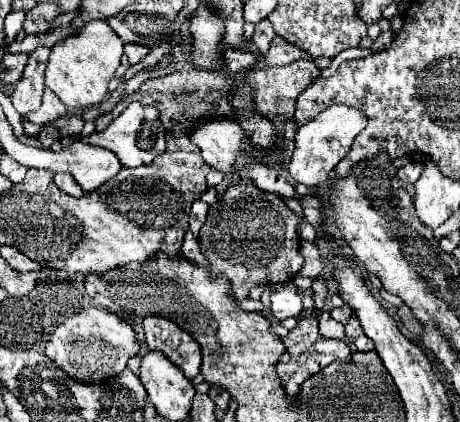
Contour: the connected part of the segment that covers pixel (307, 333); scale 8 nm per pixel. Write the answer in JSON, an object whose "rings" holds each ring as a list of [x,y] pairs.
{"rings":[[[316,313],[308,319],[300,319],[298,325],[288,333],[288,337],[282,337],[284,345],[286,345],[286,355],[282,355],[280,359],[280,365],[276,365],[278,369],[278,375],[284,383],[284,389],[290,397],[298,395],[300,391],[300,385],[314,373],[318,373],[320,369],[324,369],[326,365],[330,365],[332,361],[342,361],[350,355],[350,345],[344,341],[344,339],[324,339],[320,333],[318,333],[318,319],[316,319]]]}

